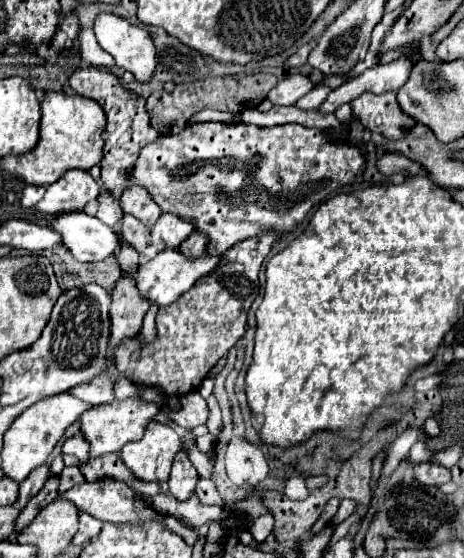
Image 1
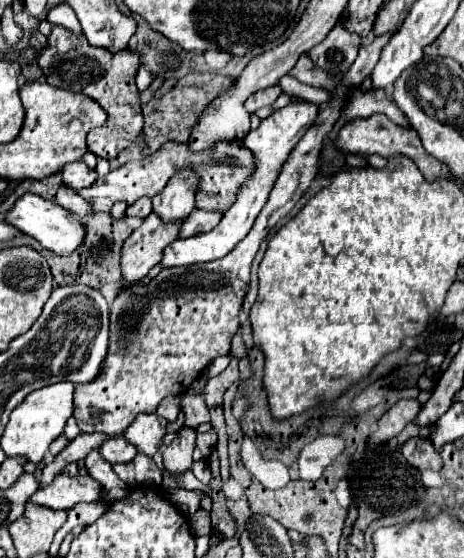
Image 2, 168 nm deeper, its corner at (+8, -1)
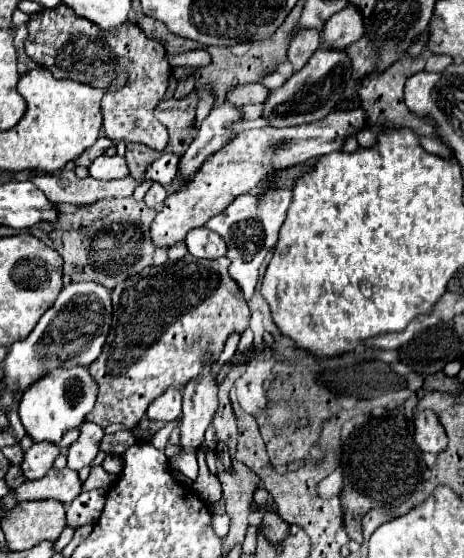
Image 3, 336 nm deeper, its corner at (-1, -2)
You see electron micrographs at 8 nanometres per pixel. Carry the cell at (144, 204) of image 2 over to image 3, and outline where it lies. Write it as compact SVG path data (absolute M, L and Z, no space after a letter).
M153 184L153 186L149 188L149 192L145 194L145 204L147 204L149 208L159 208L165 198L167 198L165 188L163 188L161 184Z

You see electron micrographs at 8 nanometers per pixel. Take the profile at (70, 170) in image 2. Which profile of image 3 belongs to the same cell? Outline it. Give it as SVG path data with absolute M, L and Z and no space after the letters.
M99 156L89 166L89 176L97 180L113 180L113 178L125 178L129 174L125 158L121 156Z

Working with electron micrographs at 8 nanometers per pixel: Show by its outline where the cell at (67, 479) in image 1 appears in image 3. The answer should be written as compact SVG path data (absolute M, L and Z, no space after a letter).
M83 422L81 424L81 434L79 438L69 446L67 450L67 466L71 470L81 470L85 466L91 464L91 460L97 456L99 452L99 440L103 438L103 430L97 424L91 422Z

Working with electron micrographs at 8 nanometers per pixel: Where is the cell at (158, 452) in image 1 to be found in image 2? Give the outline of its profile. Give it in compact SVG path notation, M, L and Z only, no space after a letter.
M140 413L134 423L124 431L124 437L138 447L140 453L154 455L166 435L166 419L156 413Z

